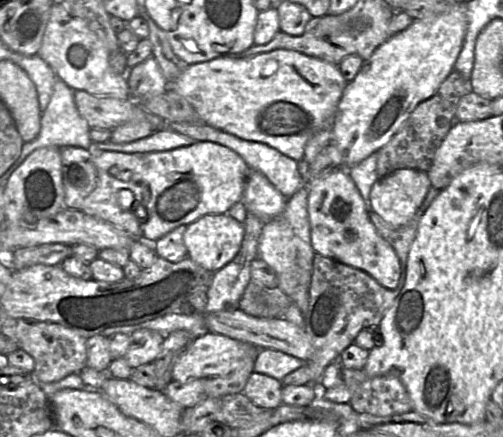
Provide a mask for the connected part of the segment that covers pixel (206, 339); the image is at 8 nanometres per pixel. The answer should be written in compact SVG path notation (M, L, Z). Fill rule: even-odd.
M207 333L195 338L181 353L172 369L172 380L180 383L188 383L197 379L223 377L233 372L247 357L256 354L257 349L246 342L230 337Z

